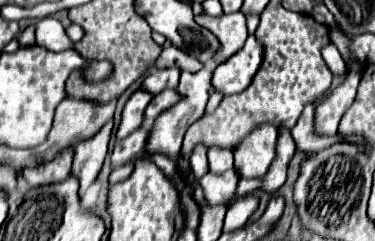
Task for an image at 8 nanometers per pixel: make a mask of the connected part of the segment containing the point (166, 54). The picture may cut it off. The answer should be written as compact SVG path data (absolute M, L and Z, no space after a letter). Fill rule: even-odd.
M166 45L156 61L156 67L162 69L162 67L176 67L180 71L196 71L202 67L200 61L194 61L194 57L188 57L186 53L182 53L180 49L172 47L172 45Z

